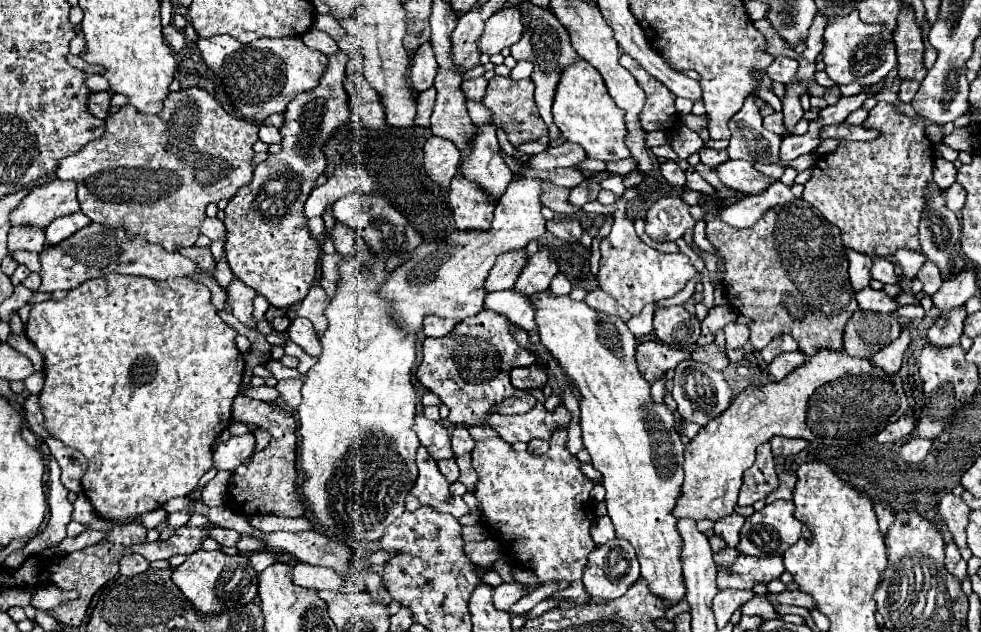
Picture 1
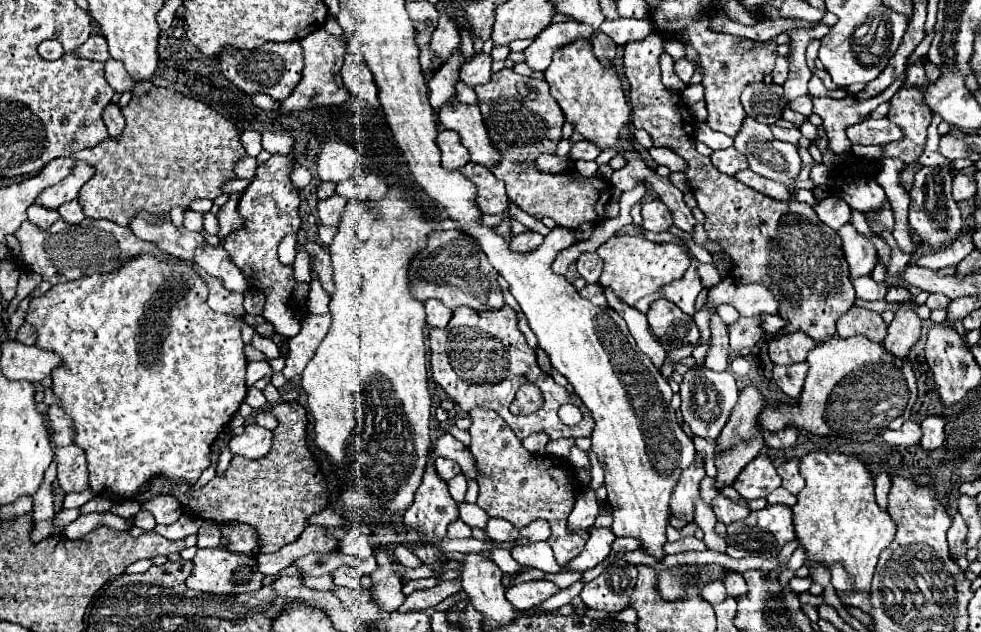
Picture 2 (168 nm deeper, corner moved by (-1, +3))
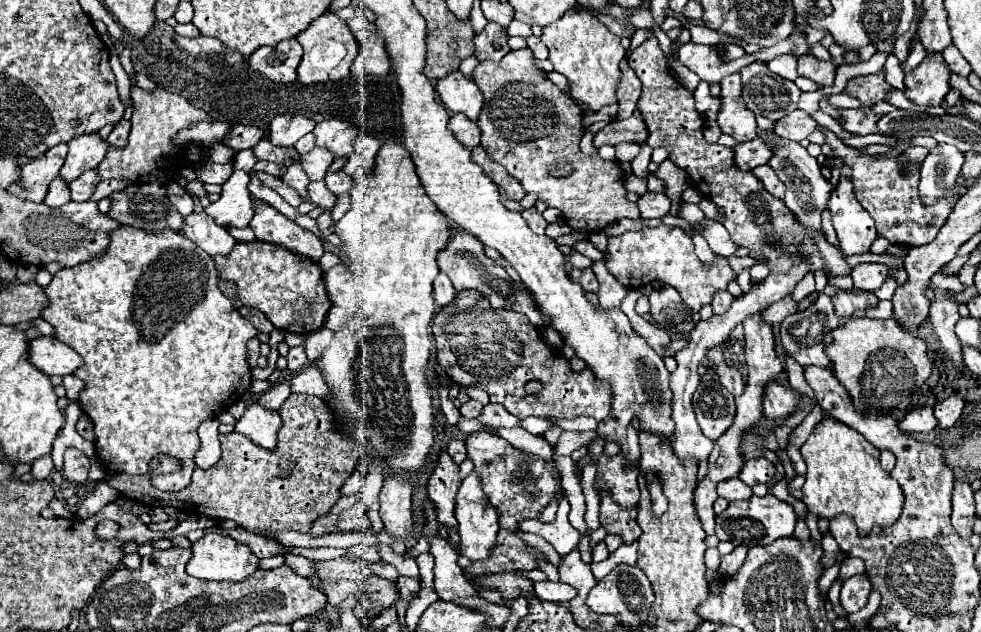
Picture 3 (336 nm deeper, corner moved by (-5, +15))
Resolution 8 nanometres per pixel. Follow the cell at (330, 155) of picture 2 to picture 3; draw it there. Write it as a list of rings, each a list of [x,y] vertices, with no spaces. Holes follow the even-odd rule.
[[[341,119],[321,121],[313,133],[317,135],[317,145],[329,149],[335,157],[349,157],[355,147],[355,137],[359,137],[359,131]]]

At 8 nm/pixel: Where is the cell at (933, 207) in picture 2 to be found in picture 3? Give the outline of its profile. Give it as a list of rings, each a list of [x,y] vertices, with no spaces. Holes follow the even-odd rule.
[[[937,145],[921,163],[919,197],[923,205],[933,205],[939,197],[953,189],[963,165],[963,153],[953,145]]]

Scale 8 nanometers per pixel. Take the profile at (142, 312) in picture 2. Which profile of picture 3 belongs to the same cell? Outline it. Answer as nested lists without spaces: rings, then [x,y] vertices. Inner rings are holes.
[[[135,227],[115,229],[111,233],[111,245],[95,257],[89,263],[81,263],[77,267],[61,269],[53,275],[53,281],[43,289],[49,303],[43,307],[41,317],[53,325],[55,337],[59,337],[63,343],[73,347],[81,353],[83,365],[73,373],[85,383],[85,389],[79,393],[79,405],[81,409],[91,417],[95,427],[95,453],[107,475],[115,473],[127,473],[127,475],[143,475],[147,473],[149,461],[157,453],[177,455],[177,459],[183,463],[185,475],[191,475],[195,469],[195,453],[199,451],[199,435],[197,427],[213,417],[219,417],[221,411],[225,411],[229,405],[241,399],[241,391],[249,391],[251,387],[251,367],[247,363],[247,341],[257,335],[257,329],[251,325],[251,321],[245,321],[245,317],[231,305],[231,301],[219,291],[217,287],[217,269],[213,263],[213,257],[207,255],[203,249],[199,249],[193,241],[189,241],[183,233],[175,231],[161,231],[161,233],[149,233]]]

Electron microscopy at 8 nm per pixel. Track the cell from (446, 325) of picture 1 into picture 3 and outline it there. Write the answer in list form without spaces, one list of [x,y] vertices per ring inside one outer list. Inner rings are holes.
[[[439,273],[433,283],[433,299],[437,307],[447,307],[455,299],[455,289],[445,273]]]

